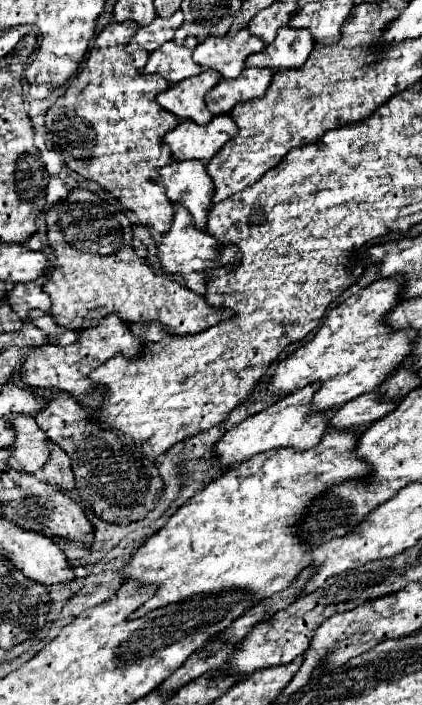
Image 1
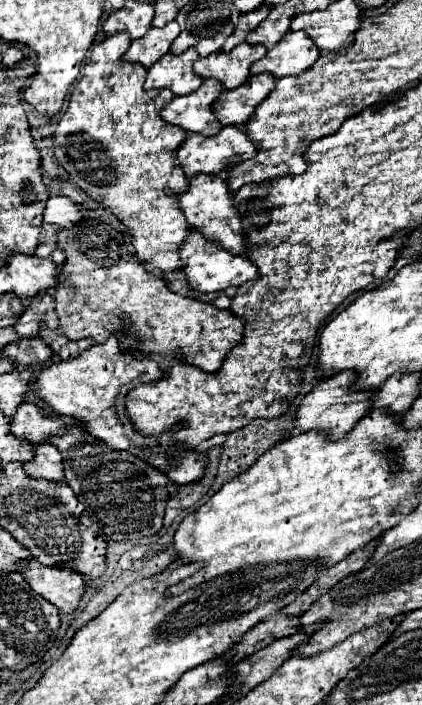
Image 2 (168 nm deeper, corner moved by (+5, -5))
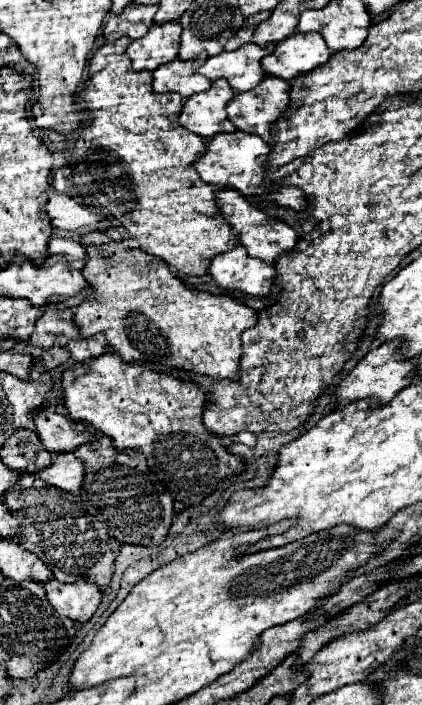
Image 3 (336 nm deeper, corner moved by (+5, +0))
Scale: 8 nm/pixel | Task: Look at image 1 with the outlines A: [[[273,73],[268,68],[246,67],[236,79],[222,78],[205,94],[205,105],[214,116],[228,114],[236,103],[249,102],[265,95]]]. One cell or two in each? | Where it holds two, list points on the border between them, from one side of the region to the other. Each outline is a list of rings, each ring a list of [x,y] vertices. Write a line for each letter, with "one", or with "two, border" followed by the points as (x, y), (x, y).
A: one

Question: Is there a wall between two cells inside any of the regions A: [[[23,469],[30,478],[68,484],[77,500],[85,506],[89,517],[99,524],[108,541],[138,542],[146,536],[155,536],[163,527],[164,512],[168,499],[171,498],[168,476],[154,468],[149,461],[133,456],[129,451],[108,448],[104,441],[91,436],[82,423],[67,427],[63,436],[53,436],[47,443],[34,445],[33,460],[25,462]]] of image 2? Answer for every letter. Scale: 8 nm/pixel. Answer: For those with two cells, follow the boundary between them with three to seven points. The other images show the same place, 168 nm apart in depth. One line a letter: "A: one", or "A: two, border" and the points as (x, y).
A: two, border (47, 443), (51, 443), (60, 452), (65, 482)

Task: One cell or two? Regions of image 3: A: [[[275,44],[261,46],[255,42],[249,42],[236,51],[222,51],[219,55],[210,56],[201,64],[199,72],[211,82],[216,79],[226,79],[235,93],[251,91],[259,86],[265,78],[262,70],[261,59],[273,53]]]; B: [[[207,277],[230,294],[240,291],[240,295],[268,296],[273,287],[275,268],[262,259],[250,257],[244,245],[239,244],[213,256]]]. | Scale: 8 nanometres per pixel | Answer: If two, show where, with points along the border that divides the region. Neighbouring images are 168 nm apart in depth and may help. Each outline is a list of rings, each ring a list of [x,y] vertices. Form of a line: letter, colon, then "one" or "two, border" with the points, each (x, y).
A: one
B: one

